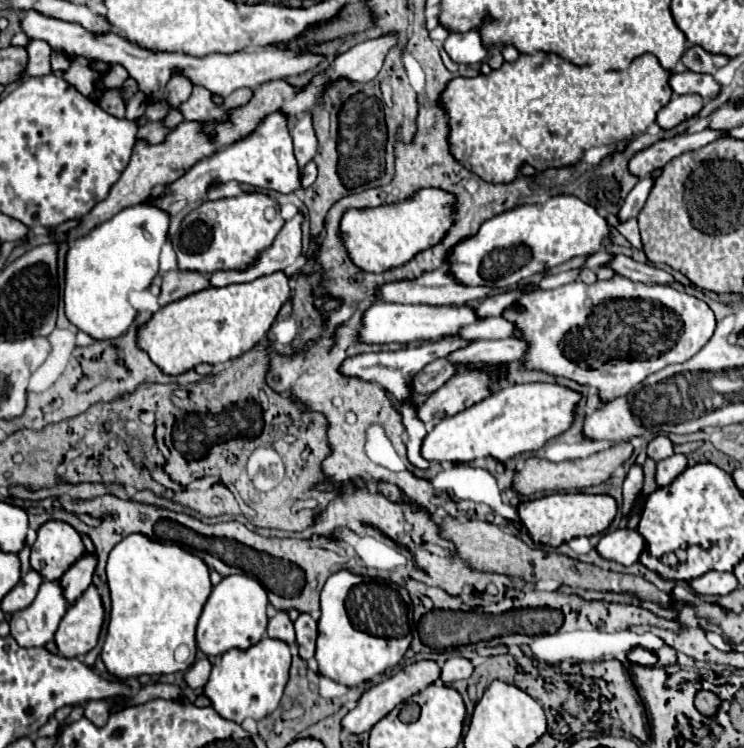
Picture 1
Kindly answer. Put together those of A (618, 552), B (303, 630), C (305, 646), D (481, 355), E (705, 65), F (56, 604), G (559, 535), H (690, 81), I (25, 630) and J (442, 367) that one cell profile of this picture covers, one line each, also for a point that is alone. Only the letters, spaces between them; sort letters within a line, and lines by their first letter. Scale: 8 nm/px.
A
B C
D
E
F I
G
H
J

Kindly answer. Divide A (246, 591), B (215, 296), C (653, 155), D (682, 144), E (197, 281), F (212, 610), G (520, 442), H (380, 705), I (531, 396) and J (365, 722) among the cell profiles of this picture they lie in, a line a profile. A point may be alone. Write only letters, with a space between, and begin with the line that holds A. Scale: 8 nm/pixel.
A F
B
C D
E
G I
H J

